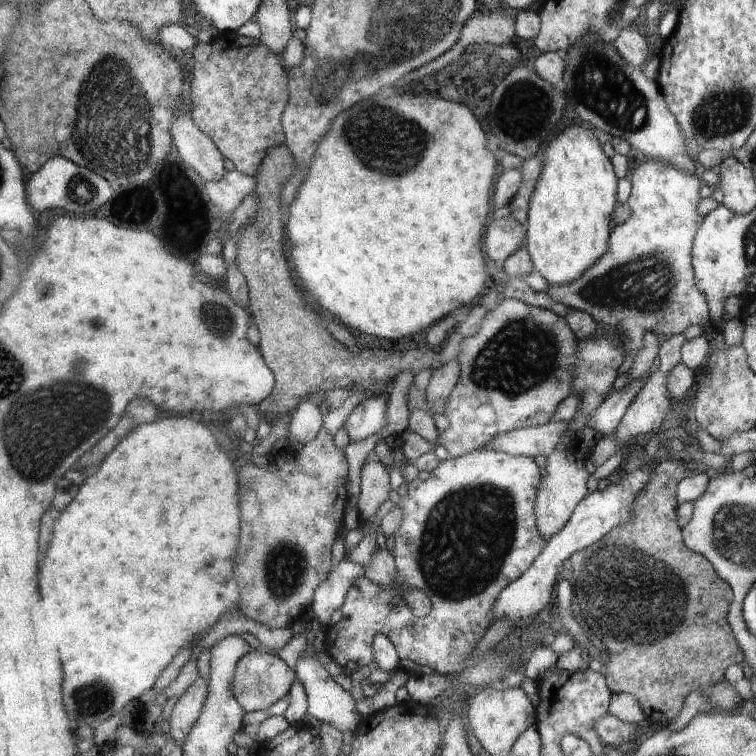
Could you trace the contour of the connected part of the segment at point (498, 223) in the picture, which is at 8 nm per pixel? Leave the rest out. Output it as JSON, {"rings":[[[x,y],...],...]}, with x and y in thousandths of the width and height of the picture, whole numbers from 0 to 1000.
{"rings":[[[667,287],[651,291],[639,321],[646,340],[652,347],[668,347],[684,333],[689,317],[692,317],[692,307],[685,294],[675,287]]]}

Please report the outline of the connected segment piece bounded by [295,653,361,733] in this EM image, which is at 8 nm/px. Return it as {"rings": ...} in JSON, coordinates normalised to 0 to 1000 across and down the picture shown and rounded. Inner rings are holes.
{"rings":[[[401,865],[394,870],[392,889],[394,898],[401,905],[407,921],[407,942],[423,955],[440,960],[446,967],[471,968],[478,946],[472,939],[472,929],[456,910],[442,902],[440,894],[426,881],[426,877],[415,868]]]}

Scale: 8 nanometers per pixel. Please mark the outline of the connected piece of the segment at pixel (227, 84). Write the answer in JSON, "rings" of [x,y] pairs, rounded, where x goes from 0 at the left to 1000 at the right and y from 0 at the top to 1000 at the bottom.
{"rings":[[[312,42],[290,44],[279,56],[261,61],[253,98],[250,130],[258,161],[263,161],[263,169],[284,188],[295,208],[308,214],[312,226],[337,234],[357,196],[378,188],[373,153],[382,138],[384,116],[373,79],[343,52],[324,50]]]}

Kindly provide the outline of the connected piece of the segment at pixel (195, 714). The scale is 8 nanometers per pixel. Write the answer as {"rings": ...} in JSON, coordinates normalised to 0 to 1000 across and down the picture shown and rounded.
{"rings":[[[263,897],[230,935],[225,955],[225,974],[233,983],[242,984],[267,947],[275,923],[276,902]]]}

